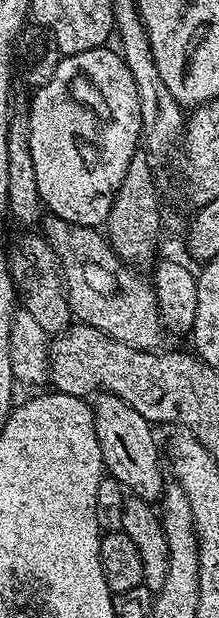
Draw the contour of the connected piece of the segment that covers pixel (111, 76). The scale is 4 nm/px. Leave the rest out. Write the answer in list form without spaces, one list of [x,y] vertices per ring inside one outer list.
[[[106,46],[95,50],[83,50],[83,54],[61,56],[58,59],[58,64],[53,68],[53,73],[49,76],[49,81],[34,96],[32,94],[31,103],[29,104],[31,159],[35,164],[35,182],[39,186],[42,205],[52,215],[84,228],[97,228],[104,225],[105,219],[109,217],[113,196],[123,182],[123,174],[127,174],[127,166],[131,162],[131,158],[139,151],[139,141],[143,136],[141,107],[139,106],[139,94],[135,86],[135,78],[131,78],[131,70],[127,70],[125,59],[122,58],[120,51],[113,49],[112,52],[111,49],[112,47]]]

